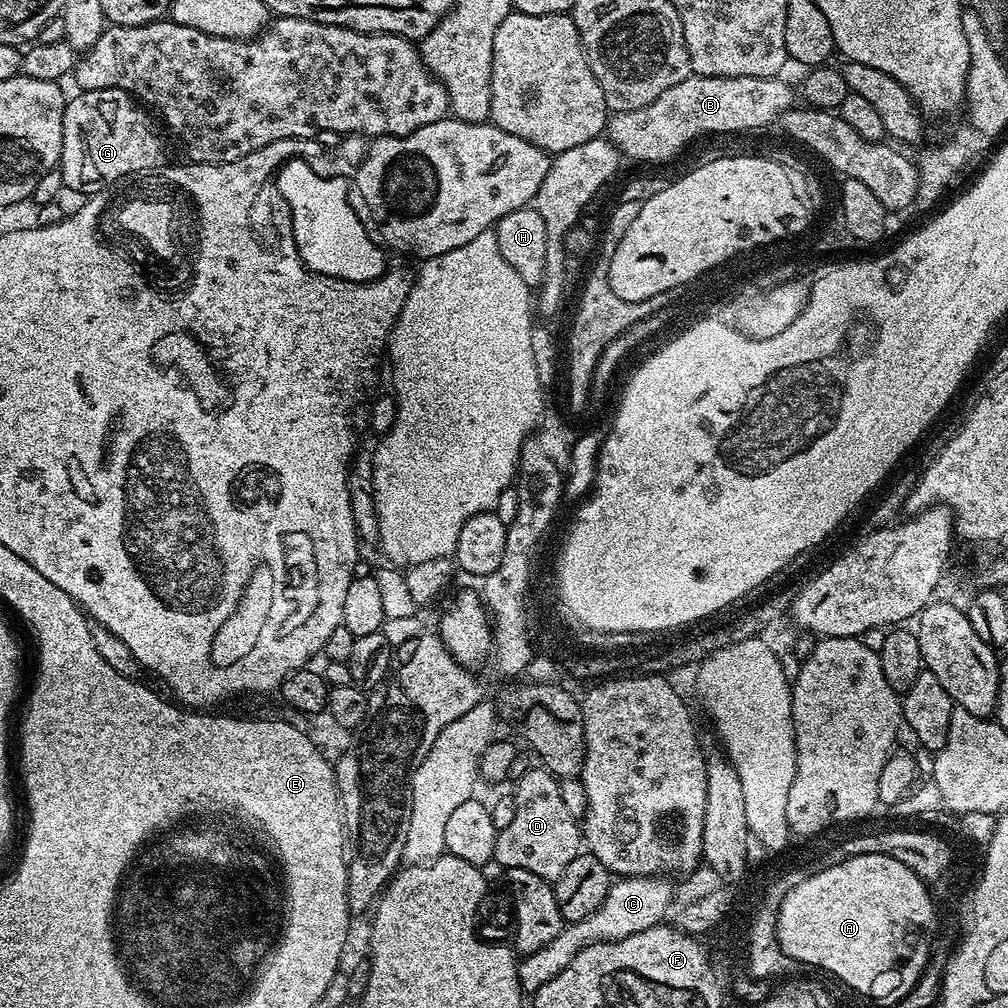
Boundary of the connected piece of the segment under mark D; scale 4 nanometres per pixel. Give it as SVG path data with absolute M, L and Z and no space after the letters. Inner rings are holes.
M532 766L523 777L515 781L514 797L516 809L514 818L510 826L497 831L496 833L496 855L495 863L501 864L501 869L507 870L517 868L518 870L530 870L530 874L538 874L538 878L554 882L574 862L574 858L582 852L582 828L577 817L566 810L566 801L562 798L560 780L553 776L547 768L543 766Z

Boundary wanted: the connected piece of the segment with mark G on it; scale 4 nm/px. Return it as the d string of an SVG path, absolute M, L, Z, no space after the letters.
M107 88L93 92L80 90L75 94L77 96L73 100L71 97L64 106L64 141L58 165L64 187L87 194L100 194L108 185L132 175L133 172L150 172L161 167L164 144L160 141L151 118L147 116L149 113L129 93L117 88Z

